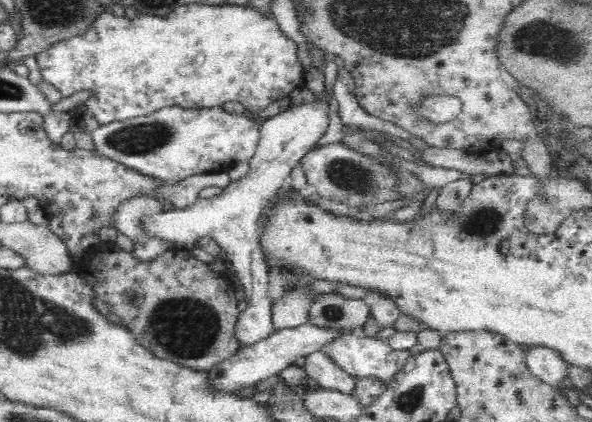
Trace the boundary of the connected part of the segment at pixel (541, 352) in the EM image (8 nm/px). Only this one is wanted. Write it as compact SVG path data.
M529 347L525 356L530 373L539 378L540 381L553 387L559 383L568 384L567 363L558 351L546 347Z

